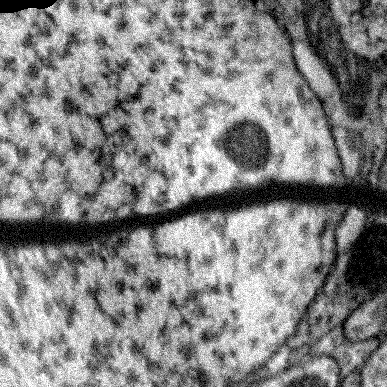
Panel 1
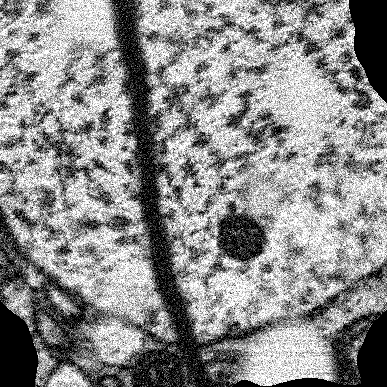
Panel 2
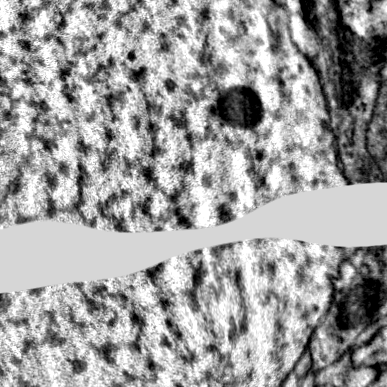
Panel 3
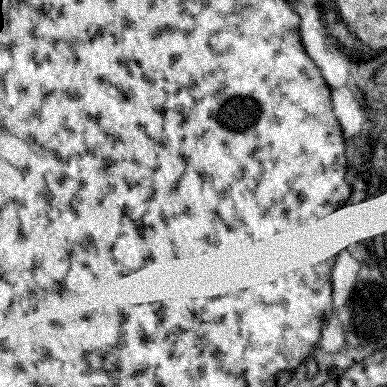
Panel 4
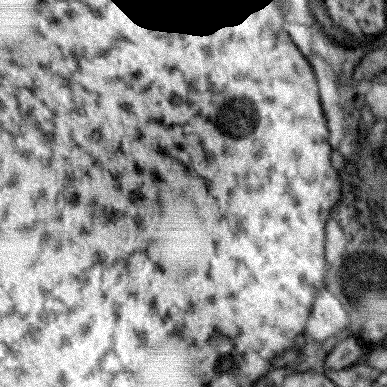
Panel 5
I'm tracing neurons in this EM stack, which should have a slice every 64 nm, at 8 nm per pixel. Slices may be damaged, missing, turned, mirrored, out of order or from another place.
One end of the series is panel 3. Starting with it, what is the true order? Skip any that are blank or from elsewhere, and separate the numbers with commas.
3, 1, 4, 5, 2

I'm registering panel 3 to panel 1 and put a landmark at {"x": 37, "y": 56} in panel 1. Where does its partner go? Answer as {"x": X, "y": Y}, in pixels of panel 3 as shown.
{"x": 33, "y": 29}

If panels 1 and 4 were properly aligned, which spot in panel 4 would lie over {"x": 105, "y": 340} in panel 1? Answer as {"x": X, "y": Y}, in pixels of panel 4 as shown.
{"x": 98, "y": 358}

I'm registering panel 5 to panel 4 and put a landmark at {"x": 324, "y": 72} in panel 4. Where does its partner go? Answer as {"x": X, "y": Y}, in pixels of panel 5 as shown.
{"x": 314, "y": 72}

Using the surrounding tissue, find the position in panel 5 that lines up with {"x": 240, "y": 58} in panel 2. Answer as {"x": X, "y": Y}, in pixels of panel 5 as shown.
{"x": 60, "y": 99}

